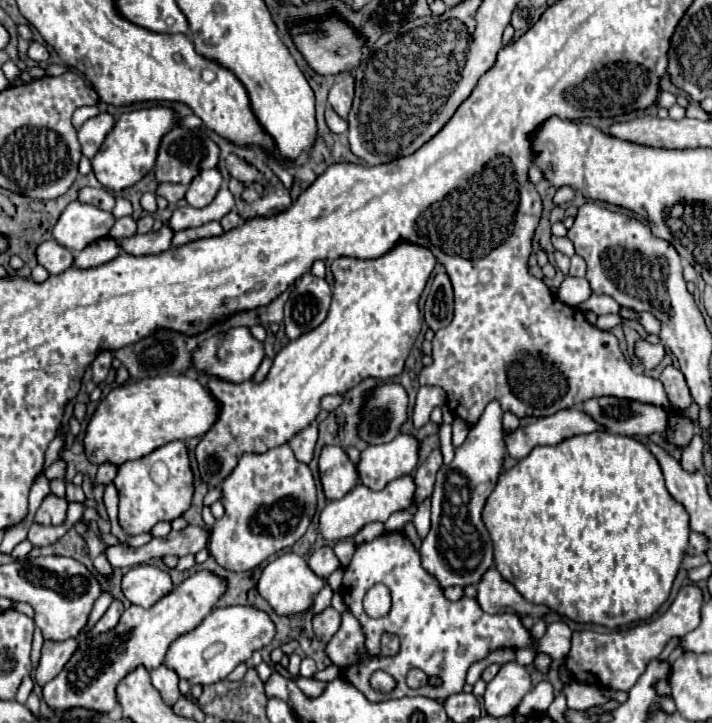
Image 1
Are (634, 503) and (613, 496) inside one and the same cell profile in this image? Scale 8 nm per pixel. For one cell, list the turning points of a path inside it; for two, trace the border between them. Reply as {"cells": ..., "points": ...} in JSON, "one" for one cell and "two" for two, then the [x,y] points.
{"cells":"one","points":[[626,510]]}

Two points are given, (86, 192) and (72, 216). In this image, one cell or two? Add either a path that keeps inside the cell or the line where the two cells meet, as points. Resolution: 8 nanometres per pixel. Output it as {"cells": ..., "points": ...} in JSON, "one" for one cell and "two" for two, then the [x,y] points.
{"cells":"two","points":[[77,200],[79,201],[79,203],[94,205],[95,207],[99,207],[99,209],[102,209],[103,211],[111,212]]}

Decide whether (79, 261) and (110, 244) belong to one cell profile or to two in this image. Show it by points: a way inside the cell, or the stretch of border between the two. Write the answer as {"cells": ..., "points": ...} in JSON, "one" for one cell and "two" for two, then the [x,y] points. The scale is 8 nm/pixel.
{"cells":"one","points":[[95,253]]}

